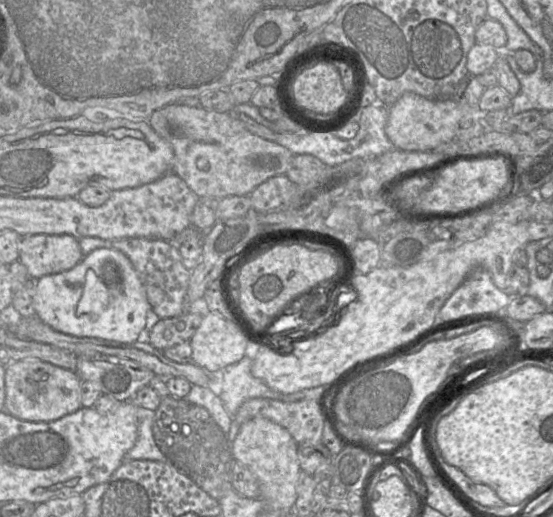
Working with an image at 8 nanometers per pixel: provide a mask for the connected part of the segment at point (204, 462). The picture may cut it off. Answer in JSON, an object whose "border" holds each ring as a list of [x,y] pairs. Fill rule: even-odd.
{"border":[[[163,397],[153,420],[154,441],[180,473],[190,478],[209,496],[219,501],[230,489],[234,462],[232,442],[210,413],[203,407],[176,398]]]}

